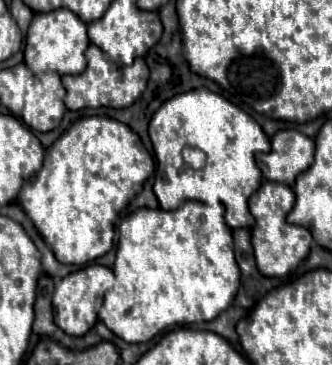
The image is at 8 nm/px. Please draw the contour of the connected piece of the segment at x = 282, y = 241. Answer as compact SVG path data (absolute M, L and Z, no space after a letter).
M264 181L262 187L250 197L248 205L256 219L256 225L252 227L252 247L258 271L264 277L286 277L308 257L312 245L310 231L286 221L286 215L294 207L294 191L282 183Z

